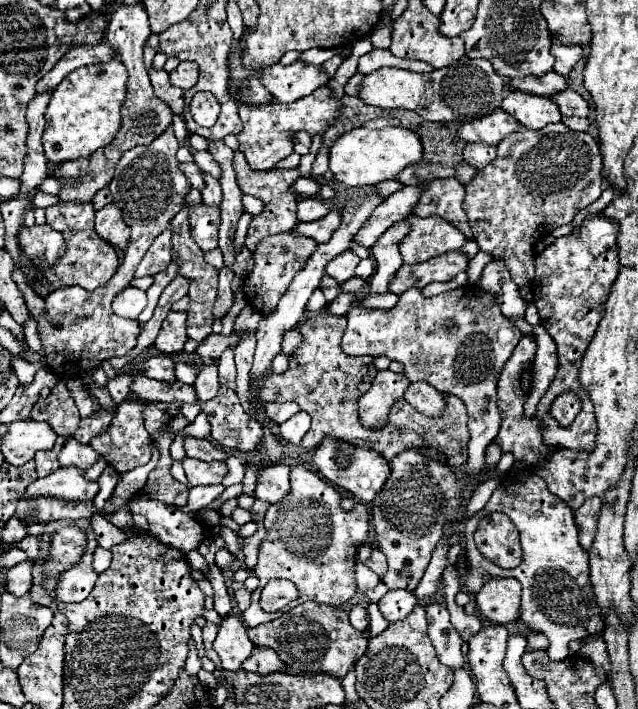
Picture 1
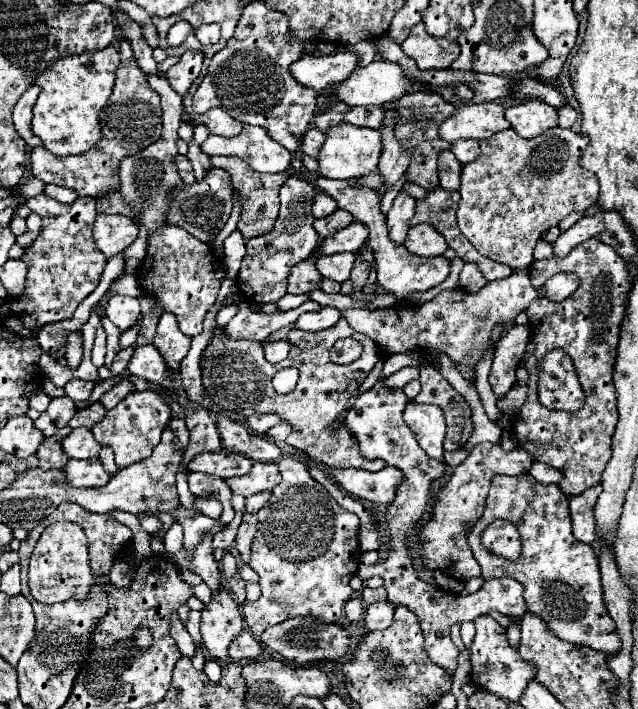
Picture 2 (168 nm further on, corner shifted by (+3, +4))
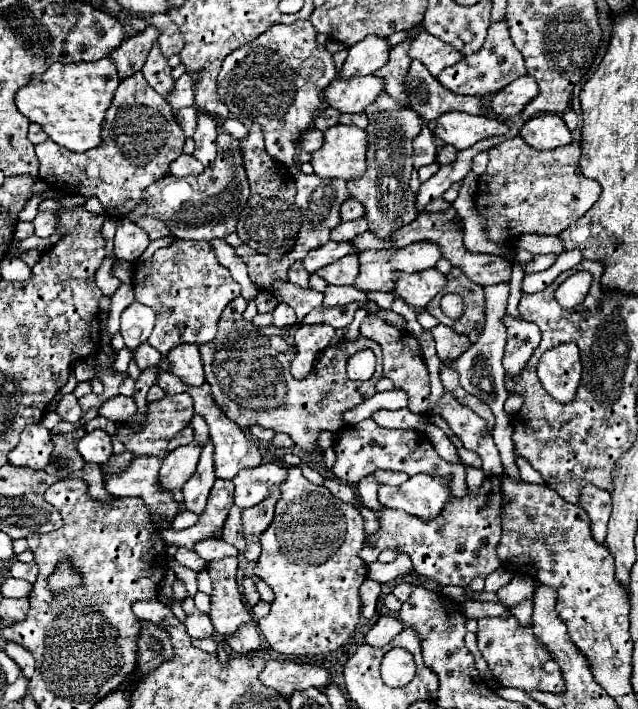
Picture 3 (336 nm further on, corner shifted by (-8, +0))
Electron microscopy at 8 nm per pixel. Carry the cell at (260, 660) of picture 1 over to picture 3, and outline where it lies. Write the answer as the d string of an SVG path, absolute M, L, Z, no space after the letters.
M255 622L239 628L239 632L231 640L227 640L227 644L231 646L231 650L235 650L237 654L243 654L243 656L257 652L261 646L261 640L259 640L259 632L257 632Z

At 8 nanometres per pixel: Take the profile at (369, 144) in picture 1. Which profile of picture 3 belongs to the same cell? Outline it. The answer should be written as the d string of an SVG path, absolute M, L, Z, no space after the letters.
M337 124L325 132L325 144L313 152L313 168L321 178L355 180L365 174L367 132L355 126Z

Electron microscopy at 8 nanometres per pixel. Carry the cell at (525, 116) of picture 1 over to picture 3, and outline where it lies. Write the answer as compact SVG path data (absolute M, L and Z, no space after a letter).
M539 114L529 118L521 126L519 134L529 146L537 150L551 150L573 142L571 132L565 128L563 118L557 114Z

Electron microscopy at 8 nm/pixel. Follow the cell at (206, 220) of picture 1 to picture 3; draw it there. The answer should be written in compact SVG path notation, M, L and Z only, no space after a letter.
M219 128L217 160L211 168L205 168L205 172L197 178L167 176L153 182L151 186L147 186L143 202L137 204L125 218L137 222L143 216L153 216L167 224L173 238L211 242L215 238L227 238L231 232L235 232L235 224L239 220L241 210L247 204L247 198L249 198L249 184L243 172L239 144L225 130Z

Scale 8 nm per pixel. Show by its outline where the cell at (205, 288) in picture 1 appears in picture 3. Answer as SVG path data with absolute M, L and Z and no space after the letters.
M173 240L173 244L169 244L167 248L159 248L149 262L139 264L135 268L133 288L135 288L135 300L151 306L157 314L155 328L147 342L155 350L159 350L163 356L167 356L167 352L175 344L183 344L183 342L207 344L207 342L211 342L217 334L217 322L221 318L221 312L225 310L225 306L231 300L235 300L239 296L239 284L231 278L229 270L223 268L223 264L219 264L211 244L203 242L203 240Z

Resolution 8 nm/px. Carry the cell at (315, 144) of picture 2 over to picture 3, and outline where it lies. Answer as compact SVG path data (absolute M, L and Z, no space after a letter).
M311 128L311 132L307 132L307 136L303 136L301 140L301 148L307 150L307 152L315 152L323 146L323 132L317 130L317 128Z

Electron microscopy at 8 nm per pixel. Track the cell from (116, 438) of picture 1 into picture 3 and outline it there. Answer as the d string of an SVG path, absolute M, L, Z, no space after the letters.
M183 392L183 394L175 394L175 396L165 396L157 402L151 402L147 406L147 414L145 420L137 426L123 422L117 426L115 436L125 444L125 448L133 454L133 456L157 456L157 458L165 458L167 456L167 444L169 438L173 438L181 428L185 428L193 418L193 400Z

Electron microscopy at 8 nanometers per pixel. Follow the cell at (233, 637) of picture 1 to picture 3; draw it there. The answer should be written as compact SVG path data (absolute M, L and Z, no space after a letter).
M223 558L207 564L207 572L213 580L213 596L211 596L211 622L215 632L227 642L239 626L249 624L253 620L249 608L243 604L235 572L237 572L237 558Z

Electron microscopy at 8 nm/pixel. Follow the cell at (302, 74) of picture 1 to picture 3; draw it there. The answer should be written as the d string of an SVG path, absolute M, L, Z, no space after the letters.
M367 36L365 40L357 42L349 48L349 56L343 62L341 70L337 72L339 78L351 76L367 76L379 70L389 58L389 44L385 38Z

